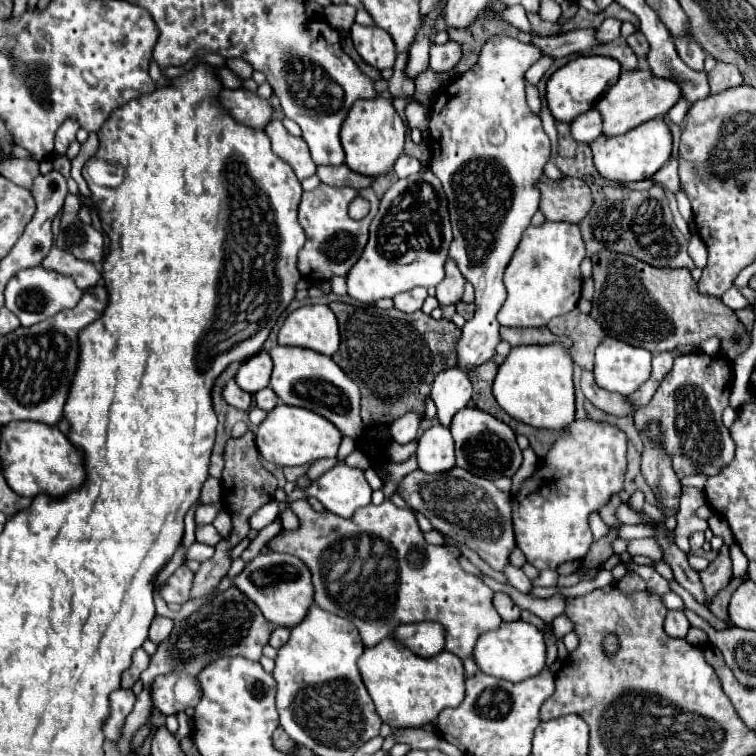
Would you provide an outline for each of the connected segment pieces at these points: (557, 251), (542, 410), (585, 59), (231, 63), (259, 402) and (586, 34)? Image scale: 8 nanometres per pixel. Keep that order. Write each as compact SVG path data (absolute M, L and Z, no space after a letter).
M546 220L542 226L528 226L504 272L504 286L508 290L508 298L498 312L498 322L502 326L546 326L554 316L570 312L580 300L580 288L582 288L580 264L584 258L586 258L586 248L584 248L580 228L576 224Z
M516 346L500 364L494 380L496 402L516 420L536 428L560 430L574 420L572 358L564 346Z
M580 56L576 60L570 60L566 66L558 68L546 84L546 102L550 114L558 122L572 122L576 114L590 110L596 100L608 90L608 86L614 86L614 82L620 78L620 72L620 64L608 56Z
M228 58L228 68L234 70L240 78L250 78L252 76L252 66L248 66L248 62L244 62L242 58Z
M262 388L260 392L254 394L254 400L256 400L256 406L266 410L266 412L270 412L272 408L278 406L278 396L274 394L272 388Z
M588 28L588 30L570 30L570 32L562 32L558 36L532 36L532 44L536 44L544 54L550 54L554 58L562 58L574 52L588 52L594 50L596 46L602 46L604 42L600 42L596 38L596 30Z

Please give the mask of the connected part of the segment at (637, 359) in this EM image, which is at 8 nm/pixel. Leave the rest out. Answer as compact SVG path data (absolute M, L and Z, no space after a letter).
M606 336L596 348L594 380L604 390L630 396L650 378L650 360L648 350Z

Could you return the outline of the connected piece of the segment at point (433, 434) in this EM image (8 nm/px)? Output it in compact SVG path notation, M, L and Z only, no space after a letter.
M432 426L418 440L418 466L428 474L454 468L454 440L446 426Z

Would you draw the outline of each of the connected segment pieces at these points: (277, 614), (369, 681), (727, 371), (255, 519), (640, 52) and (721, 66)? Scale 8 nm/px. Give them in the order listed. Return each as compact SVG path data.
M262 552L258 554L246 568L232 580L236 588L242 590L264 614L268 622L276 626L293 628L306 616L312 598L312 580L306 564L292 554L276 554L276 552Z
M388 636L380 644L364 650L358 668L376 704L376 712L382 722L394 730L428 724L436 720L442 708L454 708L464 700L462 660L446 650L434 658L420 658Z
M704 352L680 356L676 358L670 374L662 380L650 404L636 410L634 424L638 430L642 430L650 420L660 422L662 428L660 440L666 446L668 454L672 456L674 472L678 478L698 472L714 476L734 458L734 442L728 434L728 428L722 424L722 412L728 406L732 382L734 368L726 356L722 354L708 356Z
M276 500L264 504L264 506L262 506L260 510L256 510L256 514L252 514L252 518L250 518L252 530L262 530L262 528L268 526L278 514L280 514L280 510L278 510L278 502L276 502Z
M634 32L632 36L628 36L626 38L626 42L628 42L628 46L636 52L636 56L646 56L648 54L648 40L644 38L644 34L640 34L640 32Z
M718 62L716 68L708 74L708 80L710 80L712 94L744 84L744 78L740 78L740 70L736 70L734 64L726 64L726 62Z

